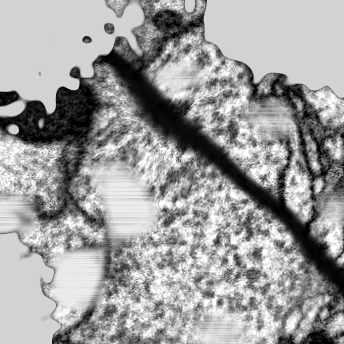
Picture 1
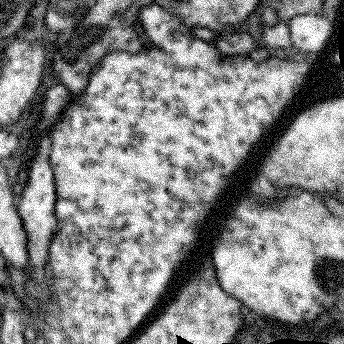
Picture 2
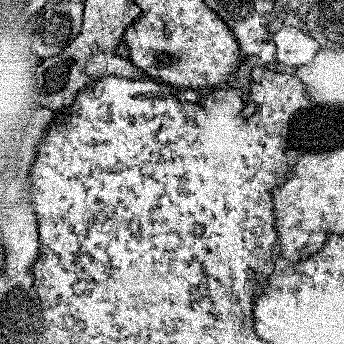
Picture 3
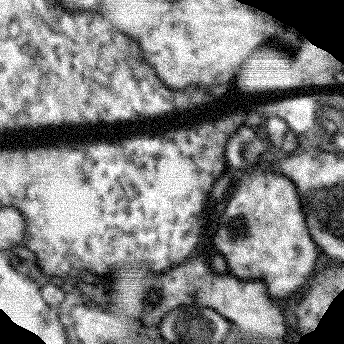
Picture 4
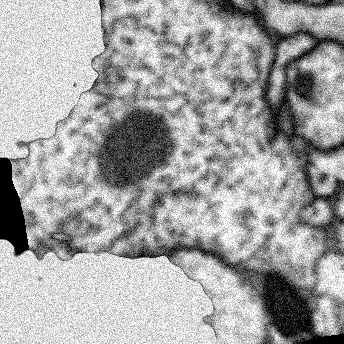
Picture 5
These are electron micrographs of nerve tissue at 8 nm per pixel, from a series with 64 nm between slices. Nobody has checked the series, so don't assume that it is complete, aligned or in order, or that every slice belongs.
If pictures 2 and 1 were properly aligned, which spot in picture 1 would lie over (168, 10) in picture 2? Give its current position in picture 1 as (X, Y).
(180, 39)

